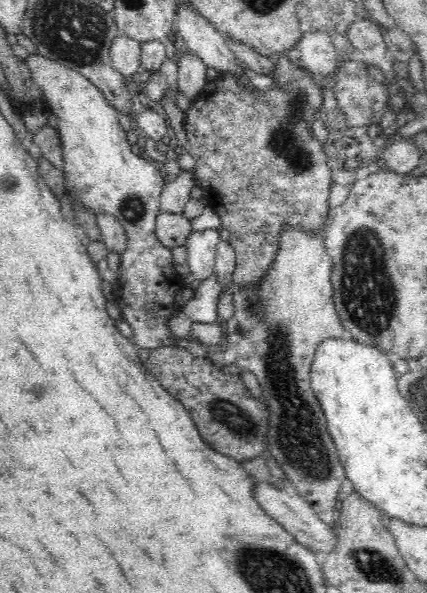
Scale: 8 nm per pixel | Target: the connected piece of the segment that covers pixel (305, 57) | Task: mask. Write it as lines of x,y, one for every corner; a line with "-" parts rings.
306,33
298,43
300,65
315,78
329,77
337,69
334,43
326,33

